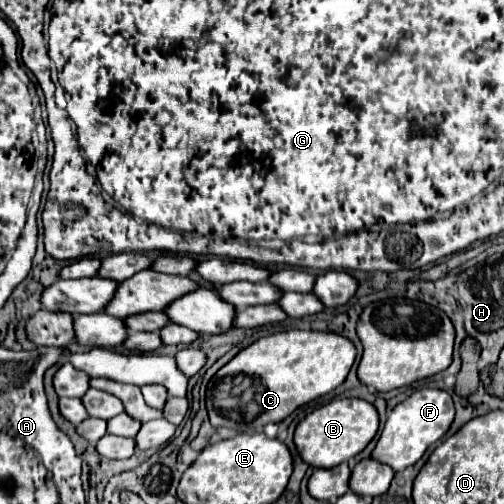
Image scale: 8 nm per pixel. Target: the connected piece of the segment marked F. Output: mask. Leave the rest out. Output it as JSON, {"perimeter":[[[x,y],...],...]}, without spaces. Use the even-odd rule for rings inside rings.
{"perimeter":[[[436,388],[416,390],[410,398],[400,402],[388,416],[386,426],[372,452],[372,458],[376,458],[382,464],[388,464],[394,472],[414,466],[424,456],[424,452],[448,432],[448,428],[454,422],[454,416],[456,416],[456,410],[448,392],[436,390]]]}

